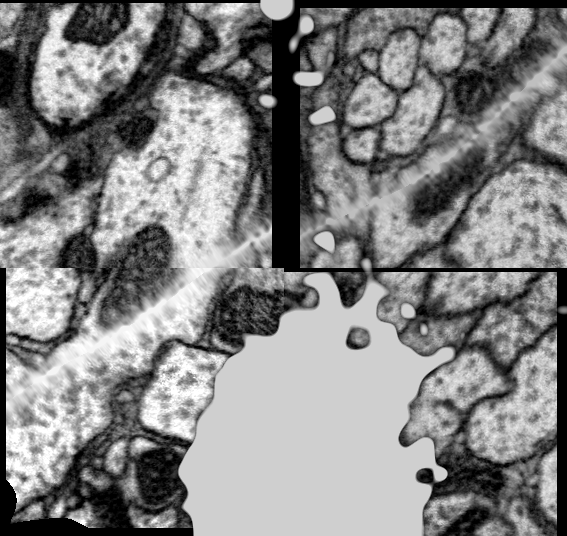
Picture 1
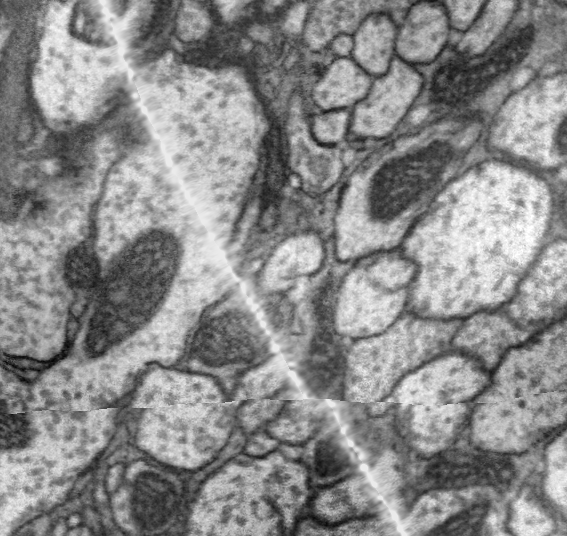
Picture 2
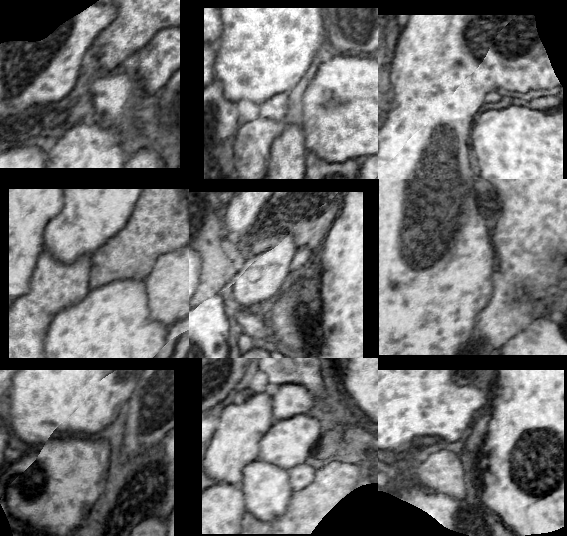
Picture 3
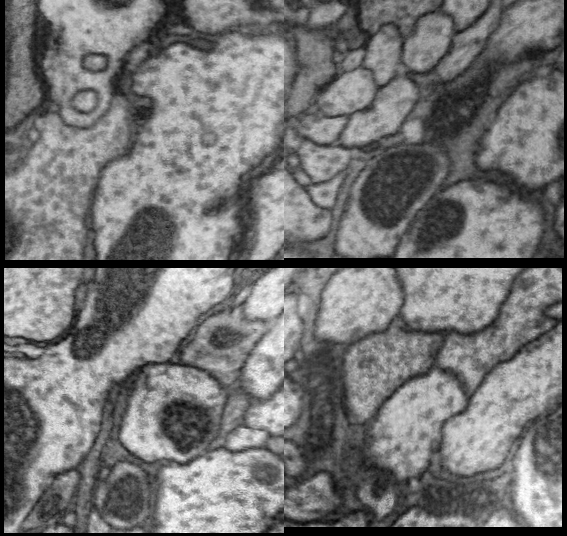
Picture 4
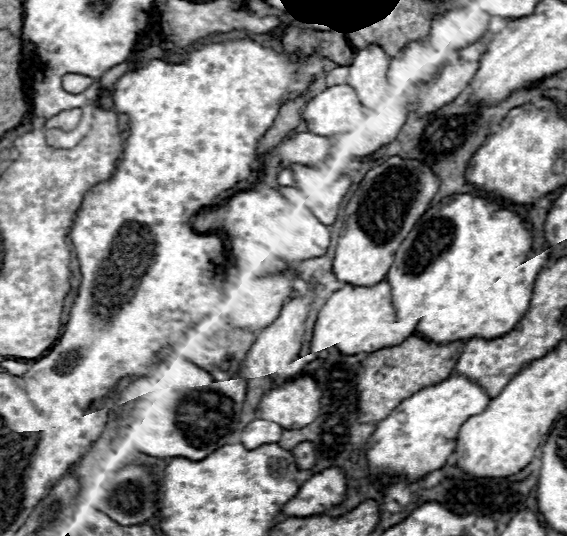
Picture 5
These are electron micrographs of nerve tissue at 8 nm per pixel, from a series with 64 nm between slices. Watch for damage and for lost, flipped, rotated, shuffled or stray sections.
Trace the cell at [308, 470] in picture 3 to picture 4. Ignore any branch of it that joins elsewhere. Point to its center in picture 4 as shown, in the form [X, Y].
[353, 60]

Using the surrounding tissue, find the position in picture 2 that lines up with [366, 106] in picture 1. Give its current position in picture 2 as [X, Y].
[339, 86]

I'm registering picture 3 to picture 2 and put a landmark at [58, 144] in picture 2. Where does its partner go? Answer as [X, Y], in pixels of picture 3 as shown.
[541, 312]

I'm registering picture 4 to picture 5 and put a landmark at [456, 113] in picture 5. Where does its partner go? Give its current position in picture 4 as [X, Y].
[459, 99]

